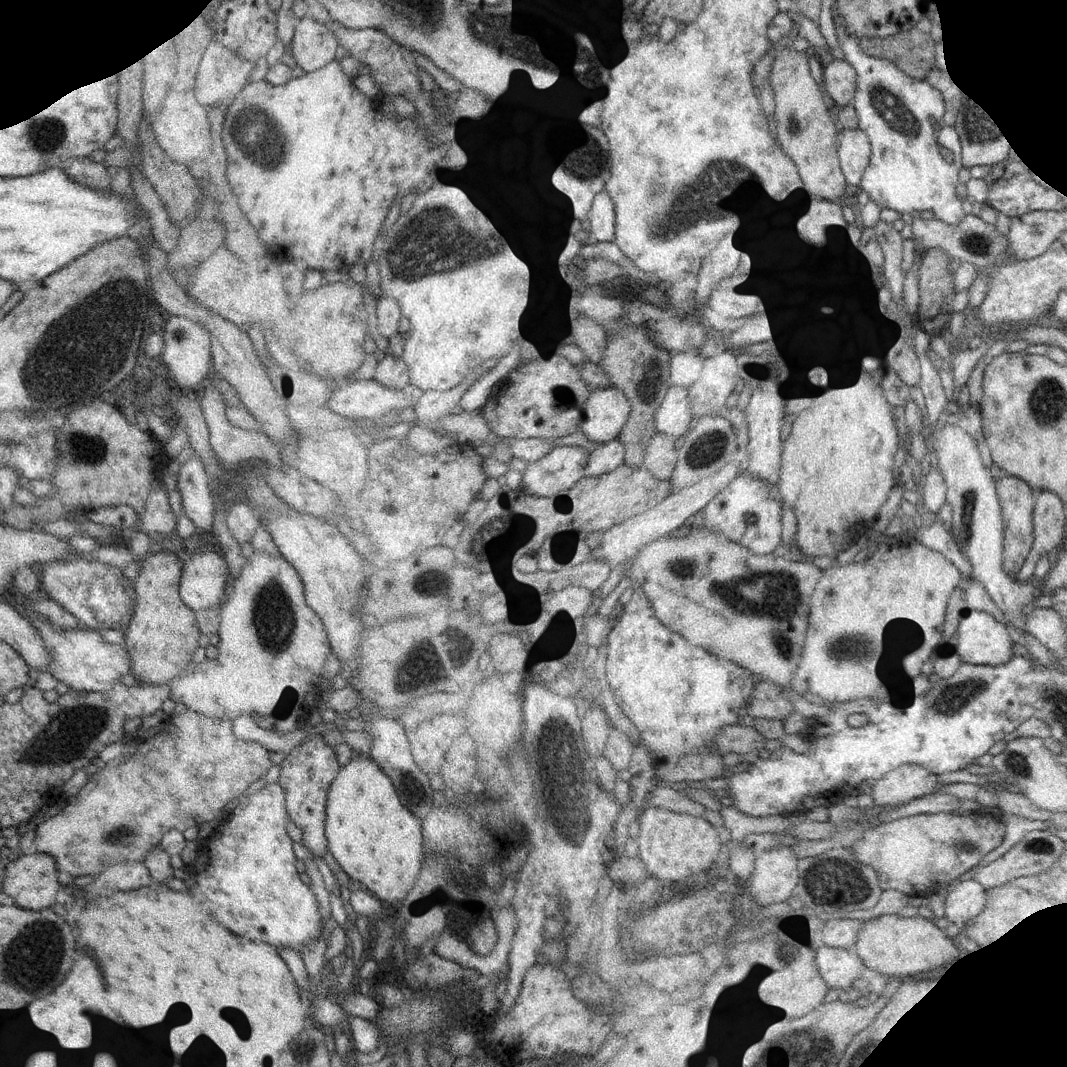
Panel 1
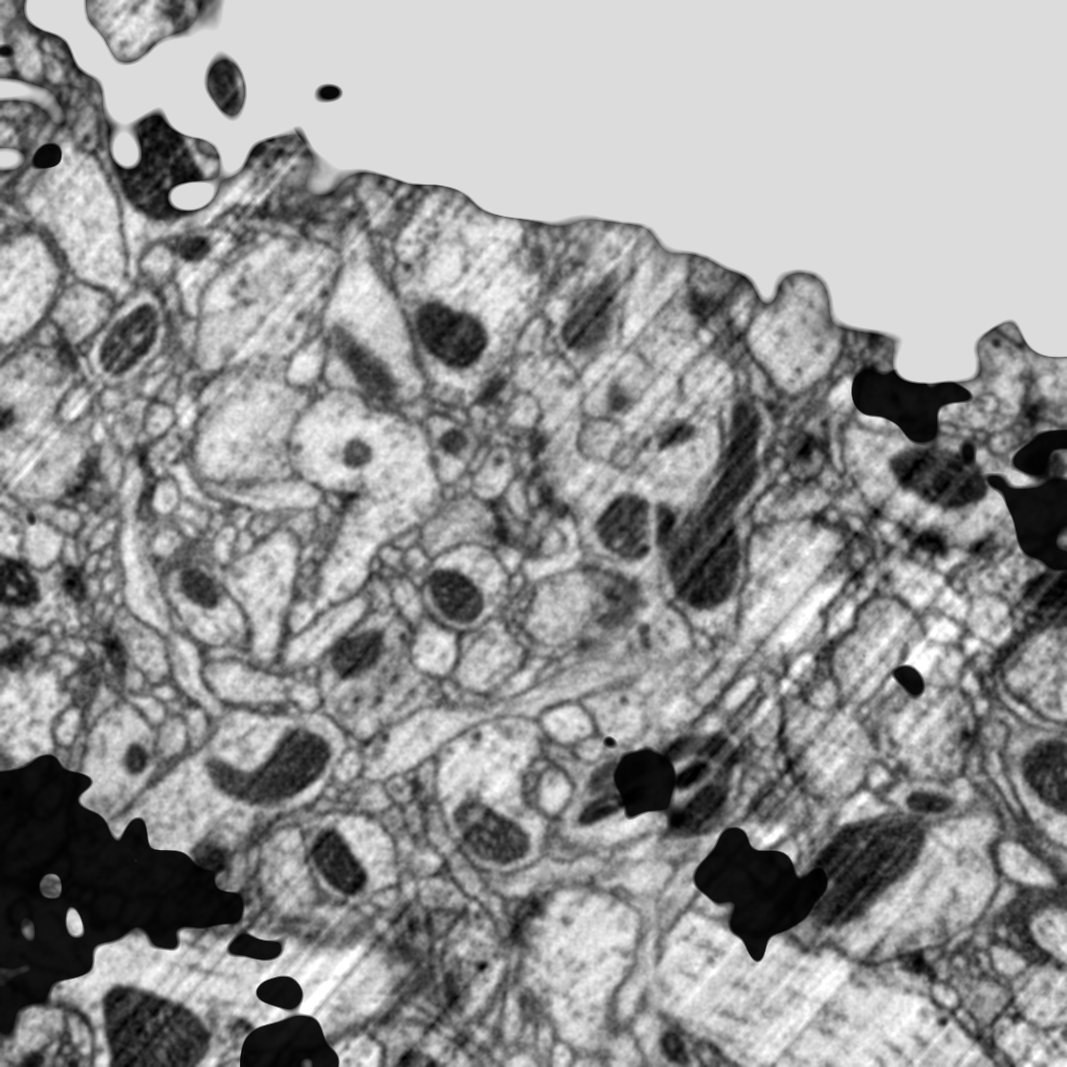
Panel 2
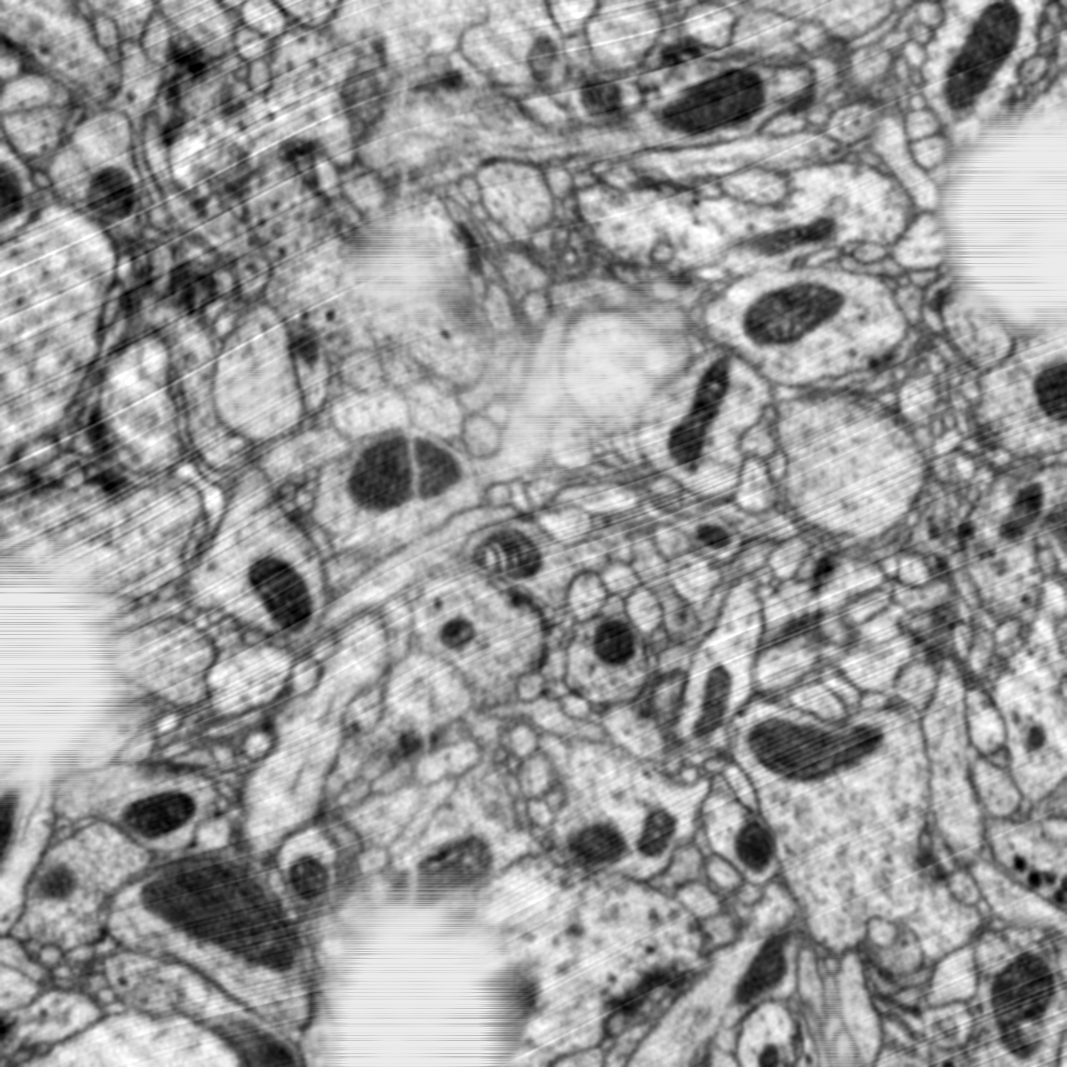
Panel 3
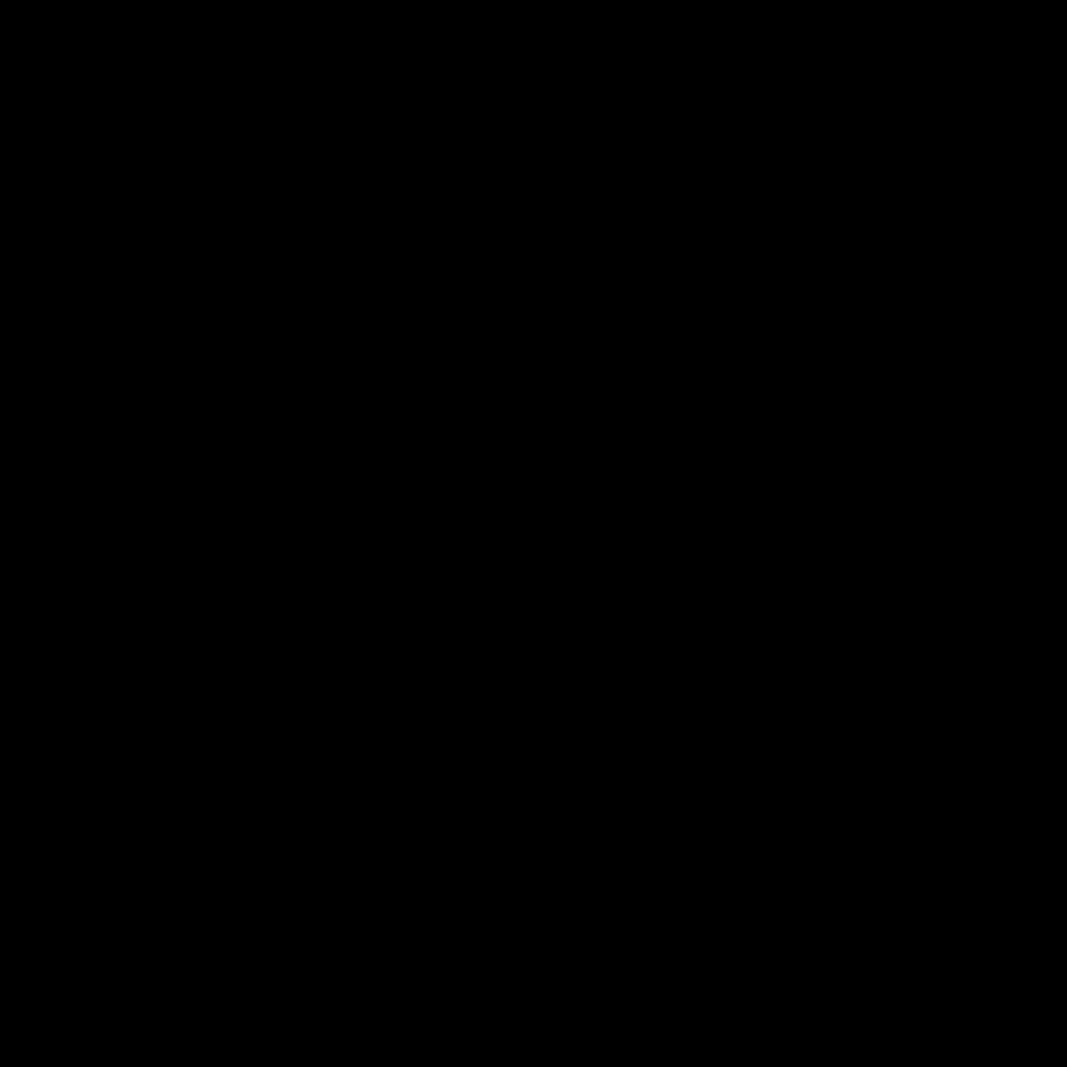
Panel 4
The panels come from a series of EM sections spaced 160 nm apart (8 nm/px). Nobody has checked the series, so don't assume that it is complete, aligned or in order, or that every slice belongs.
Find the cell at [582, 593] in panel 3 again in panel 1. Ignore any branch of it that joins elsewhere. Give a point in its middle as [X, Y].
[556, 471]

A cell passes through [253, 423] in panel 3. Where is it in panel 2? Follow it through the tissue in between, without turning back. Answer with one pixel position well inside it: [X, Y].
[797, 329]

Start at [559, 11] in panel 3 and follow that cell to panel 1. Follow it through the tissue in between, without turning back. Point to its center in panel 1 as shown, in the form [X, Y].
[841, 967]

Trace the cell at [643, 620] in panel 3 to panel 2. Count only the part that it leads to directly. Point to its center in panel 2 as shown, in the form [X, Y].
[433, 650]

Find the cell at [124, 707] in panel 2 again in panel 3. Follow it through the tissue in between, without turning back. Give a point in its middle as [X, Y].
[959, 817]

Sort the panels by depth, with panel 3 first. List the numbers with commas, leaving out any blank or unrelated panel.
3, 1, 2

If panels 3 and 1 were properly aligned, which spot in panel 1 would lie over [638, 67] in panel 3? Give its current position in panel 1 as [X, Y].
[883, 896]

